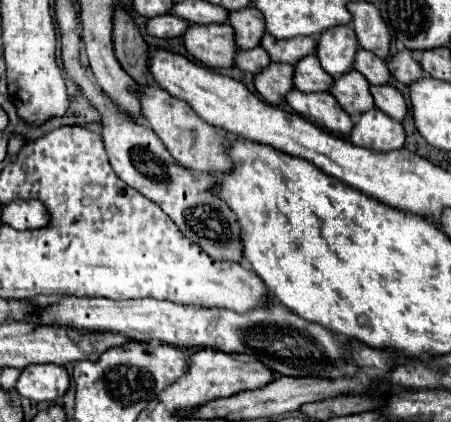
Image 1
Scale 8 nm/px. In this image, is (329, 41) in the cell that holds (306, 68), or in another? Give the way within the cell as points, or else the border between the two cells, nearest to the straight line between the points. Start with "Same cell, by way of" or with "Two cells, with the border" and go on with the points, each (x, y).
Two cells, with the border (316, 55), (318, 57), (318, 60), (320, 60), (322, 68), (324, 68), (324, 70), (326, 70), (328, 74), (331, 74), (335, 79)

